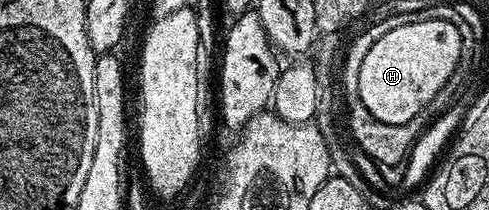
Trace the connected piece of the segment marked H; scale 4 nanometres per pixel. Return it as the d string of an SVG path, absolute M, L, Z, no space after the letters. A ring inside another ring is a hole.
M432 19L388 30L364 54L357 96L380 122L399 124L420 114L452 78L461 56L461 32L452 23Z

